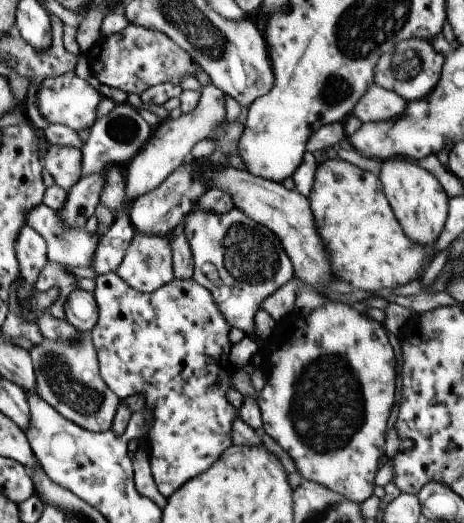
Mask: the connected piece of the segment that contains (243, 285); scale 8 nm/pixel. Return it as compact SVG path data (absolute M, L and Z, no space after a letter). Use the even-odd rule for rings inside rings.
M234 207L223 214L203 211L188 213L183 220L183 232L192 254L192 278L211 293L229 327L238 328L250 339L255 338L258 348L265 351L265 341L258 340L255 334L255 313L263 299L294 276L290 259L279 239L267 227L253 222ZM202 263L214 265L219 279L217 284L204 276L200 270Z

